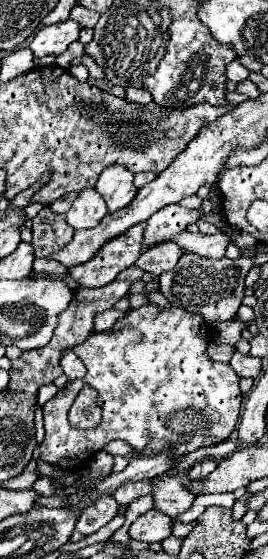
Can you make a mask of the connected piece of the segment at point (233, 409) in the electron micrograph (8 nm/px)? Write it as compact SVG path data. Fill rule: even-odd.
M149 303L141 309L129 309L123 319L115 323L113 329L105 333L93 333L85 343L77 345L73 353L85 363L87 375L77 381L69 381L49 403L43 407L45 415L45 439L39 445L41 459L49 465L55 465L63 471L75 471L77 465L87 463L97 451L101 451L109 441L123 439L133 447L133 451L141 455L157 455L165 451L171 453L171 467L179 465L179 459L197 451L201 447L211 447L225 441L239 423L239 411L243 393L239 389L239 377L229 367L229 363L215 363L207 357L207 345L213 339L211 325L207 325L199 315L187 313L179 307L159 309L157 305ZM83 385L91 385L99 391L97 405L103 411L103 419L93 429L73 429L67 421L67 413L83 389Z

